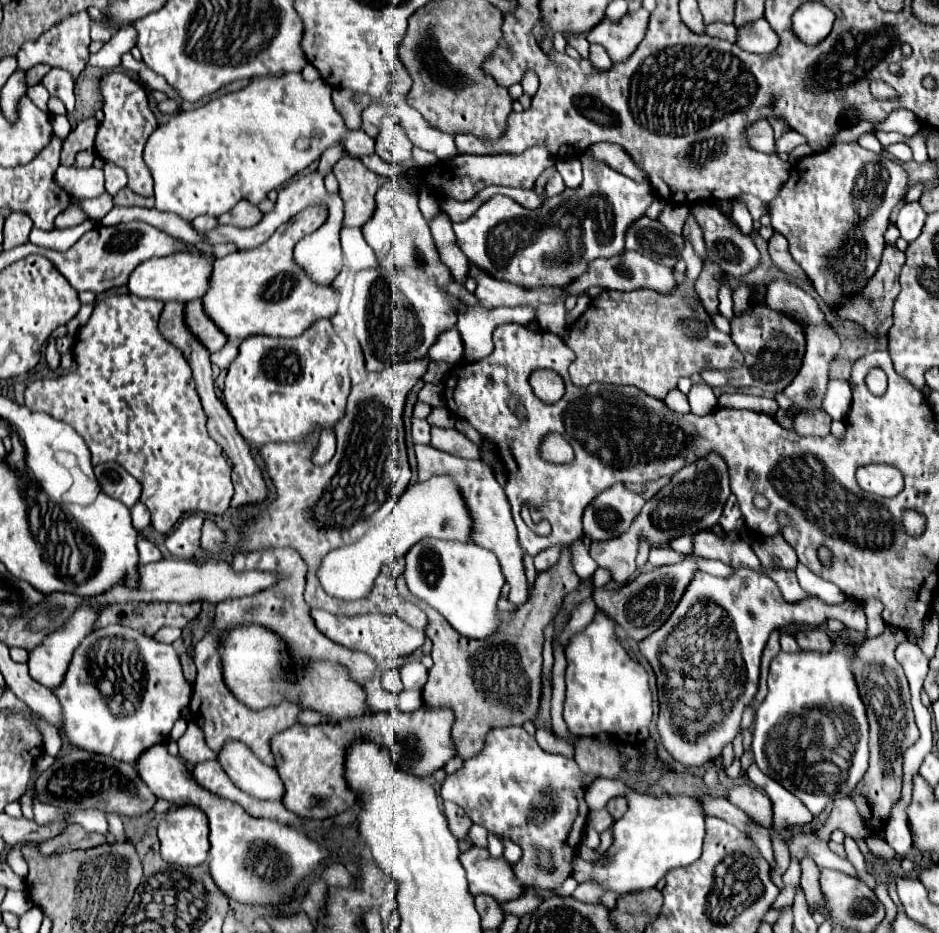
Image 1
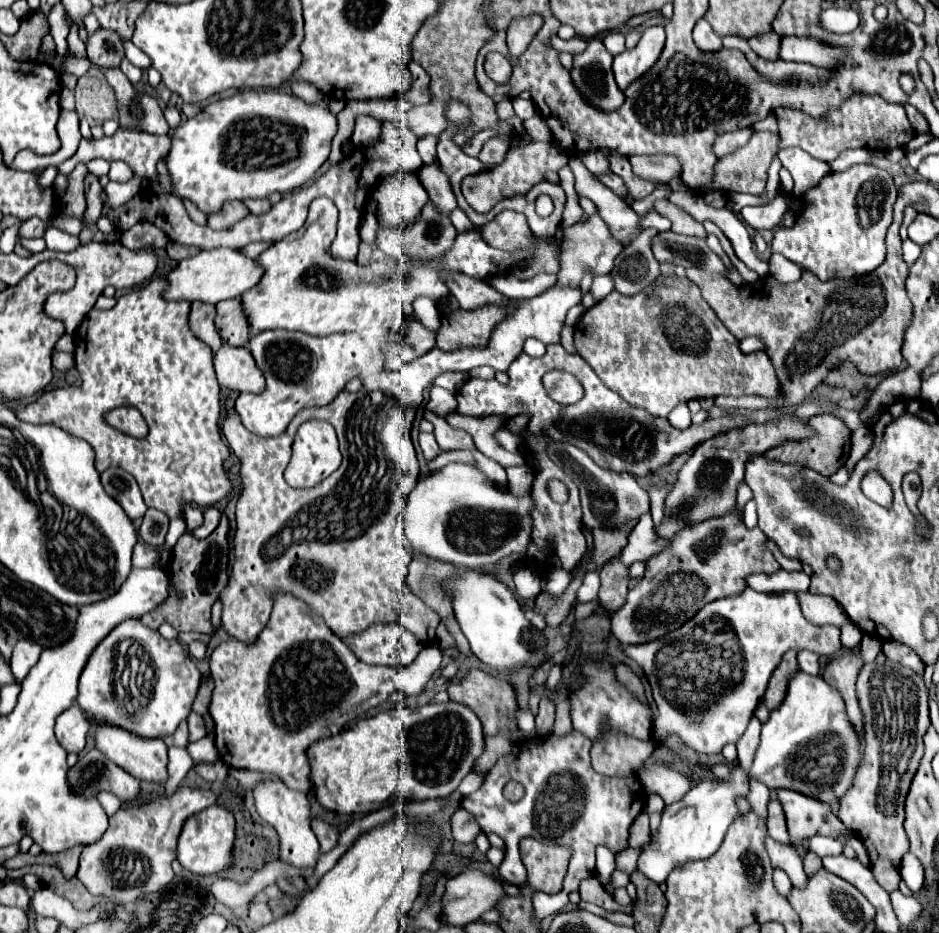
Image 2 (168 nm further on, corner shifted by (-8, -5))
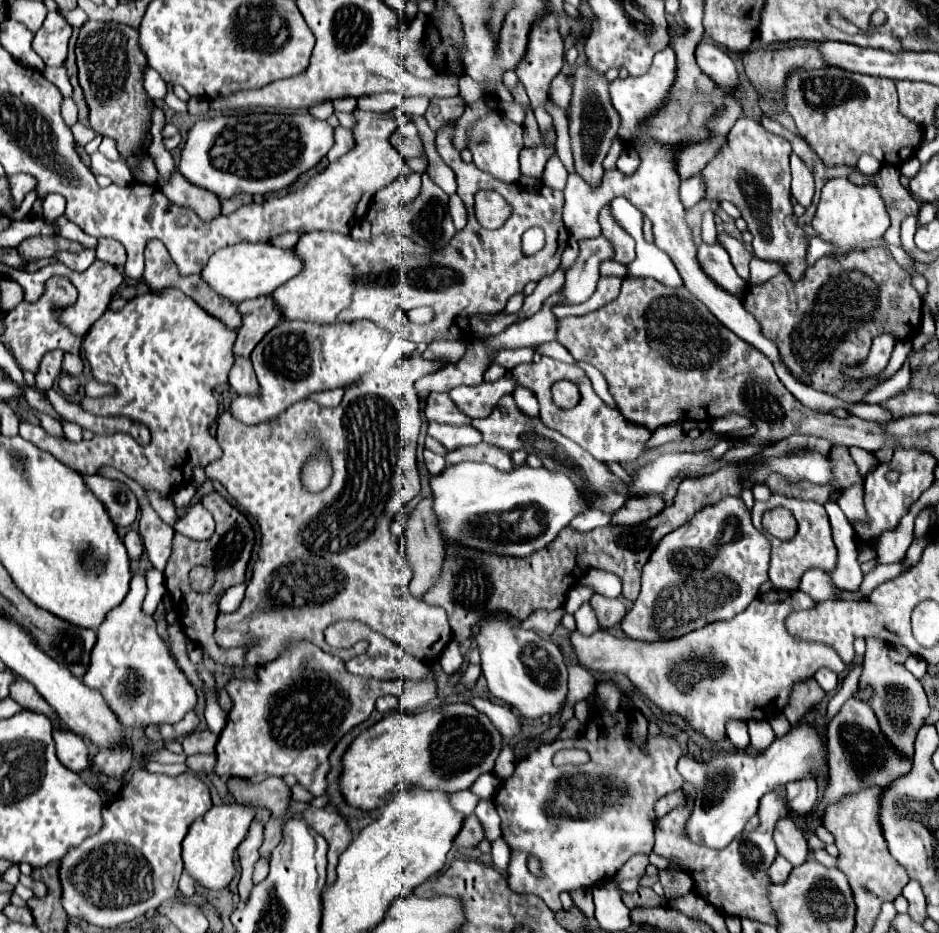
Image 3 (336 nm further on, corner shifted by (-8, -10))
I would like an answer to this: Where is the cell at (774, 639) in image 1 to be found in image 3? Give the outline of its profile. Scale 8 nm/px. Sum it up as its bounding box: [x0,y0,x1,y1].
[784,680,824,724]

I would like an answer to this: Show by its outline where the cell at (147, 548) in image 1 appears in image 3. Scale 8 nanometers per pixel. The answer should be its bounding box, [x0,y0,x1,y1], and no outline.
[124,530,144,558]

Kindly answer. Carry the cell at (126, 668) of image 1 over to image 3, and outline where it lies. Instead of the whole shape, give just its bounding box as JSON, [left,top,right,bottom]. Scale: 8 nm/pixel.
[82,570,196,728]

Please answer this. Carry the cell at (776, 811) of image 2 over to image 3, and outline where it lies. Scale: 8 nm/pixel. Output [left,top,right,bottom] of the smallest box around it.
[774,820,808,866]

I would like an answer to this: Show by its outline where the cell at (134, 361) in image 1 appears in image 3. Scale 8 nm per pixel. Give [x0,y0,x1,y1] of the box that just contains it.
[20,288,238,494]

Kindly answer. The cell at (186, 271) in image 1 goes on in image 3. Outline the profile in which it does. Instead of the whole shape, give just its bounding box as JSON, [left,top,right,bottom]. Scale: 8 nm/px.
[202,242,304,302]

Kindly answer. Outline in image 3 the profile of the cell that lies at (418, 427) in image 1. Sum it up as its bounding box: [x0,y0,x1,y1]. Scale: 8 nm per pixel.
[424,448,446,476]

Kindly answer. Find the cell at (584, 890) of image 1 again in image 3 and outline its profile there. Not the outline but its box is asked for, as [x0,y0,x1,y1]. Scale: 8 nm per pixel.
[618,854,648,880]

